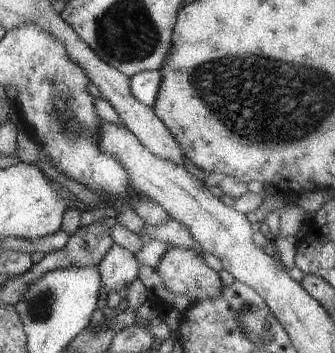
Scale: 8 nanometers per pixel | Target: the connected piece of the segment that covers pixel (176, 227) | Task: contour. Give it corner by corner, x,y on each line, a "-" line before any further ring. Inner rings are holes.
173,218
169,219
167,223
163,225
157,225
157,227
151,227
151,225
145,225
145,231
139,235
141,243
149,243
149,241
161,241
161,243
167,243
167,245
173,247
187,247
198,248
197,242
191,237
191,233
187,231
187,227
181,225

